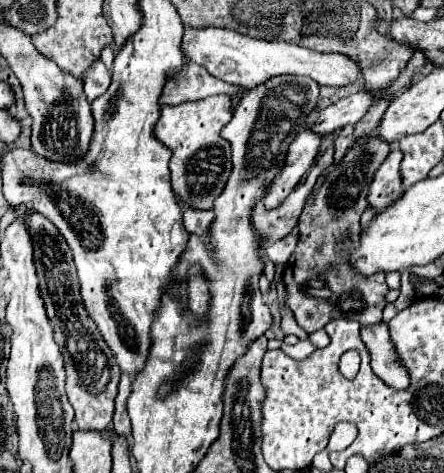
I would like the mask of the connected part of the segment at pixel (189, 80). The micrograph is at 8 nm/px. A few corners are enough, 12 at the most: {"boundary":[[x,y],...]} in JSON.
{"boundary":[[183,63],[161,93],[161,105],[229,95],[235,109],[245,87],[229,85],[201,65]]}

